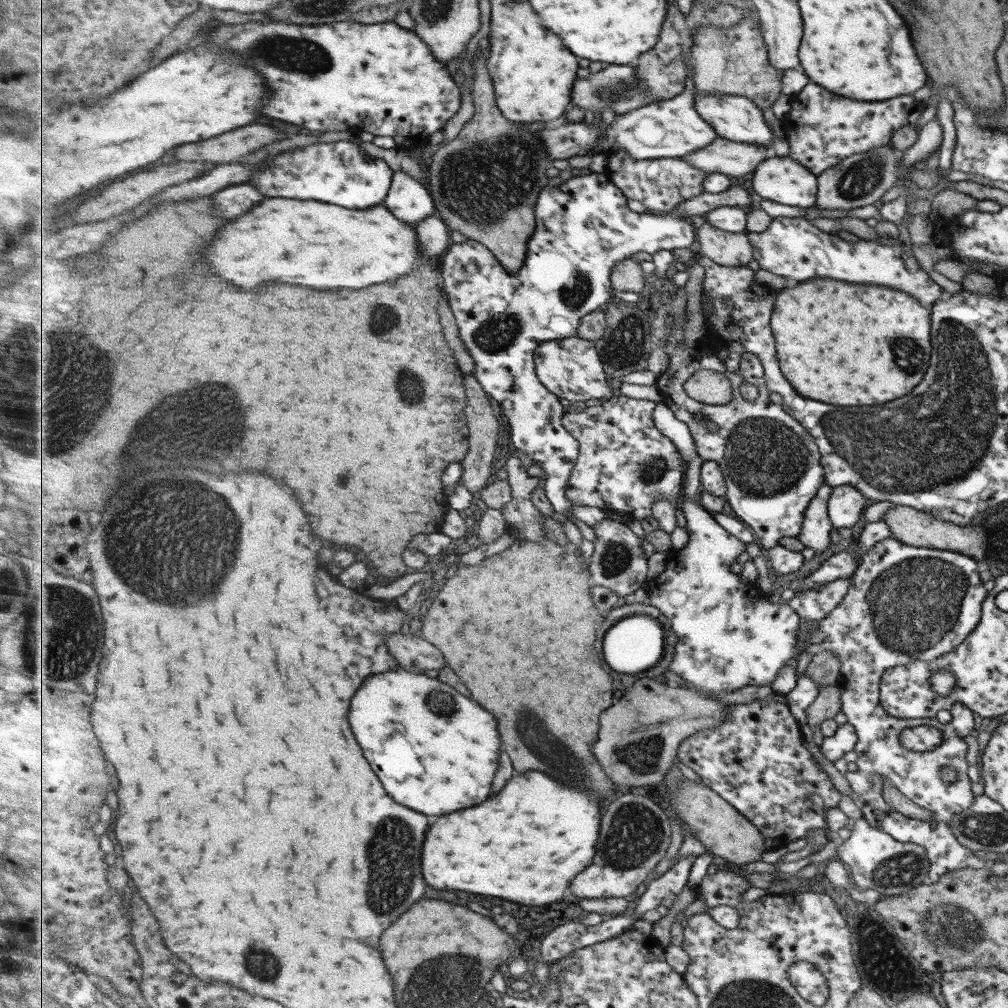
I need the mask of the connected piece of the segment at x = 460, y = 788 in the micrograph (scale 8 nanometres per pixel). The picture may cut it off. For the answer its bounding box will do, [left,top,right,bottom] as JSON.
[350,668,502,816]

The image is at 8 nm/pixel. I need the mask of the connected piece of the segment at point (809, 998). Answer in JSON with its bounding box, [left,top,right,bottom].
[790,961,830,1007]

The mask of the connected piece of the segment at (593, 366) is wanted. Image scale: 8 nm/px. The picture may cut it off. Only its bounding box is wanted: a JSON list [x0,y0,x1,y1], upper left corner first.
[534,336,614,405]

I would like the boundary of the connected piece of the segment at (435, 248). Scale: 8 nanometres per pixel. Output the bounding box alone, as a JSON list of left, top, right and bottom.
[417,214,452,262]

